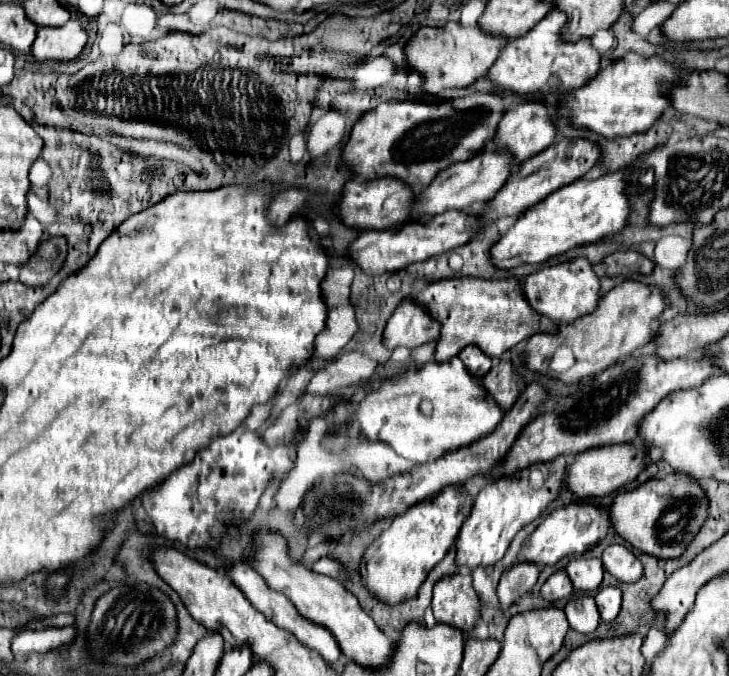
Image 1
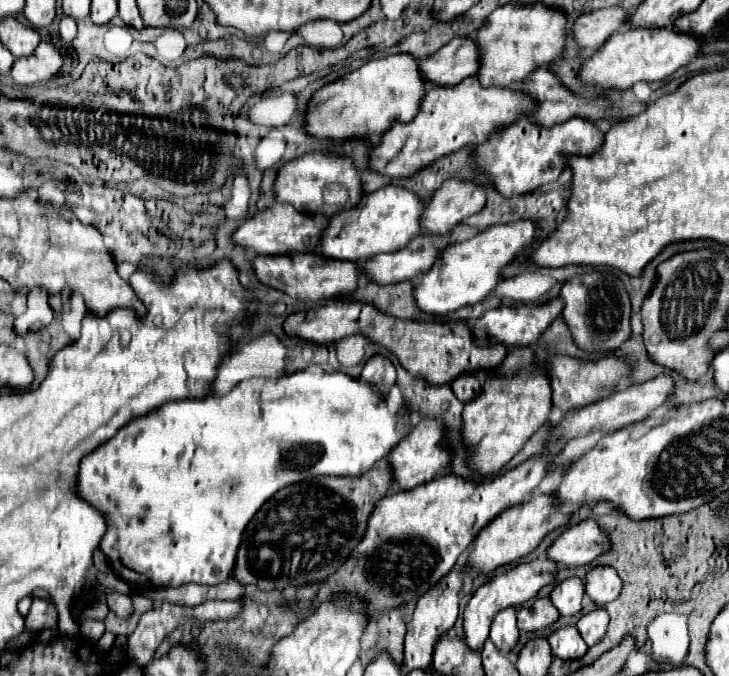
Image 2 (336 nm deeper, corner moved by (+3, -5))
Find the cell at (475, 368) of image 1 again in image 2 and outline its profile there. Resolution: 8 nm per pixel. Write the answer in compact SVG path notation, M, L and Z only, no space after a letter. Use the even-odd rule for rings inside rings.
M461 374L451 382L451 390L461 402L471 402L481 392L481 382L475 374Z

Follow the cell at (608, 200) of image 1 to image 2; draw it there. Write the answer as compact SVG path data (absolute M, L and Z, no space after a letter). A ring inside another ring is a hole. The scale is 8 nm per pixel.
M517 220L511 224L499 224L477 232L467 242L445 246L437 262L427 272L423 272L421 280L413 286L413 298L417 302L417 308L425 314L445 316L463 306L481 302L501 282L501 270L517 256L523 246L533 240L533 234L533 222Z

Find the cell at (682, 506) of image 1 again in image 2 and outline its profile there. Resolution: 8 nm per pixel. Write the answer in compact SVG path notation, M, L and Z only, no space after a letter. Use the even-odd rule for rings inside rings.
M583 520L577 526L567 528L549 548L547 558L567 568L591 564L597 554L607 550L607 534L597 526L595 520Z

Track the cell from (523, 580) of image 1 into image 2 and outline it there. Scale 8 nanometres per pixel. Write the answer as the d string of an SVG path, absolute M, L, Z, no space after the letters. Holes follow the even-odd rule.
M507 608L507 610L501 610L493 624L491 624L491 642L503 650L503 652L509 652L515 648L517 640L519 640L519 630L517 630L517 612L515 608Z

